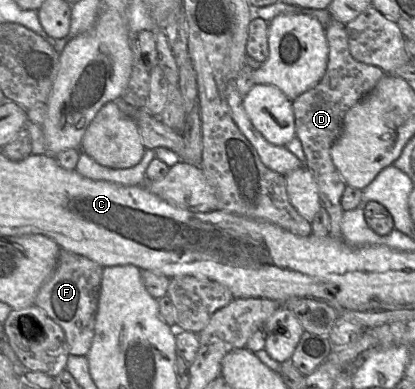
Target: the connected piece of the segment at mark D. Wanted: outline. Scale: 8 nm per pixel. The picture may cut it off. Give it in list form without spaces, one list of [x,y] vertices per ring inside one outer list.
[[[332,17],[330,24],[325,28],[325,33],[329,47],[325,75],[316,86],[293,101],[293,109],[296,136],[302,144],[306,157],[304,165],[310,170],[316,181],[321,205],[329,215],[329,234],[340,237],[344,212],[341,199],[347,184],[335,167],[330,150],[342,133],[347,112],[372,91],[378,81],[385,75],[385,72],[375,65],[361,62],[353,57],[349,46],[346,24]]]

